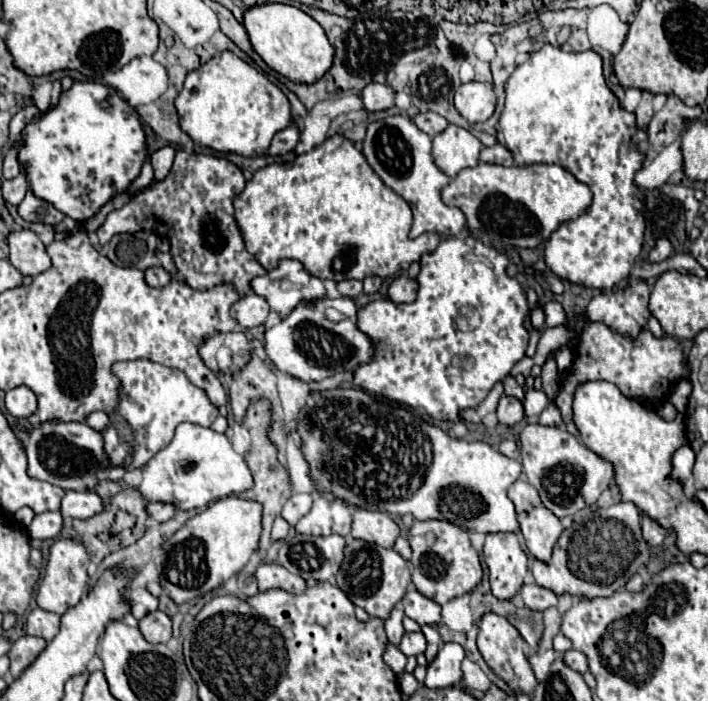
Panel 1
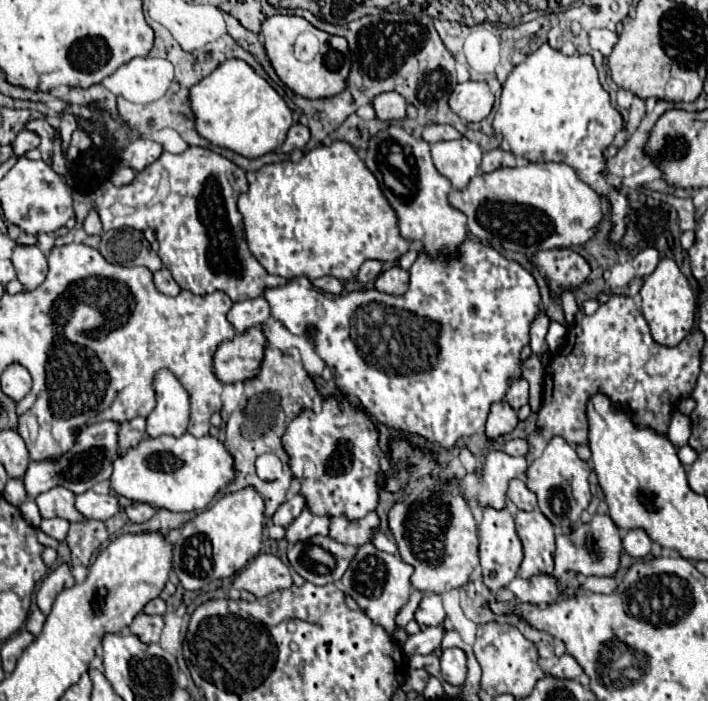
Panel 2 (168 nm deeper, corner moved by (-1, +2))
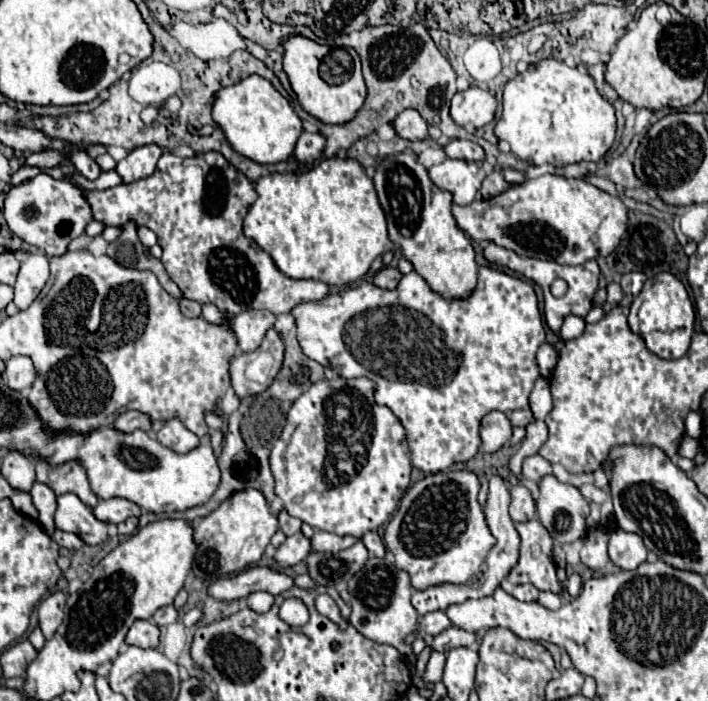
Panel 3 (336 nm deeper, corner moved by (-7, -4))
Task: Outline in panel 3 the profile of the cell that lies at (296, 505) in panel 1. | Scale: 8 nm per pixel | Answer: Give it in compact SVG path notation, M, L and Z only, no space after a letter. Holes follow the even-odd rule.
M282 510L282 512L278 514L278 522L280 522L280 530L282 530L286 536L296 534L296 532L300 530L300 526L302 526L302 520L290 516L286 510Z

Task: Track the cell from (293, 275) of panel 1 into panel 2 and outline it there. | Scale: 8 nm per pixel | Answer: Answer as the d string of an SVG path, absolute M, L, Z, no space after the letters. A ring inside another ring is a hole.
M466 240L462 244L462 252L464 254L460 258L450 260L450 262L446 262L442 256L438 256L436 260L430 260L424 252L420 252L418 260L410 268L408 290L404 294L400 294L400 296L392 296L392 294L384 294L384 292L380 294L374 288L372 290L346 292L346 294L328 294L328 292L322 294L320 290L312 288L310 280L306 280L306 278L292 278L288 284L284 284L280 288L268 288L264 292L264 298L268 300L270 312L272 312L272 316L276 320L280 320L292 334L304 336L314 346L314 352L334 372L334 382L340 388L340 392L344 392L350 398L358 398L360 404L380 424L390 426L394 430L400 430L404 434L416 434L416 436L428 440L430 444L438 444L444 450L452 450L454 444L458 442L458 438L484 432L484 420L488 416L490 404L500 402L504 398L504 394L508 392L510 384L516 382L516 380L520 380L520 366L522 366L520 350L530 342L530 324L534 322L534 318L538 314L538 306L540 306L540 292L538 292L536 280L518 262L506 260L494 248L482 246L480 242L472 242L472 240Z

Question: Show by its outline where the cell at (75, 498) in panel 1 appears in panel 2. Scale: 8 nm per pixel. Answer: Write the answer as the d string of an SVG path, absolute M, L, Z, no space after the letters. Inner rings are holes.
M88 490L76 496L76 508L90 520L108 520L120 510L120 504L114 494L96 494Z

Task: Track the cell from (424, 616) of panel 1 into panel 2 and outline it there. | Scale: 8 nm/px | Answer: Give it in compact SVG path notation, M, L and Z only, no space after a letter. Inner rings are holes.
M424 594L418 610L416 610L416 622L420 626L438 626L444 622L444 606L442 606L442 598L438 594Z

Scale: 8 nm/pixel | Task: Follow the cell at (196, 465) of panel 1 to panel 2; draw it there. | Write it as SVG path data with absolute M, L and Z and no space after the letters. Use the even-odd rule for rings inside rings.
M184 434L180 438L174 436L156 436L156 438L142 438L136 446L128 448L126 454L118 454L112 462L112 476L110 476L110 488L134 502L148 502L158 508L166 508L172 512L192 512L202 510L212 500L212 496L224 488L232 480L232 456L228 456L228 450L218 438L202 436L196 438L192 434Z

